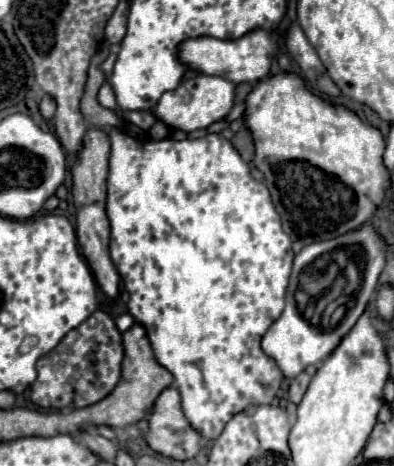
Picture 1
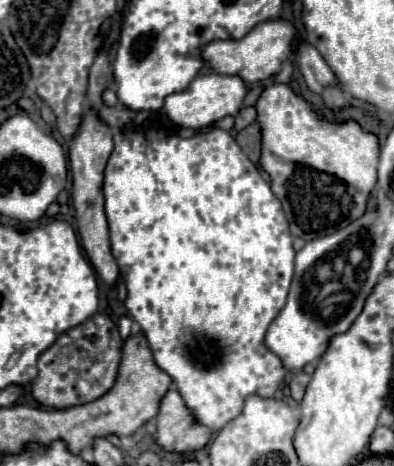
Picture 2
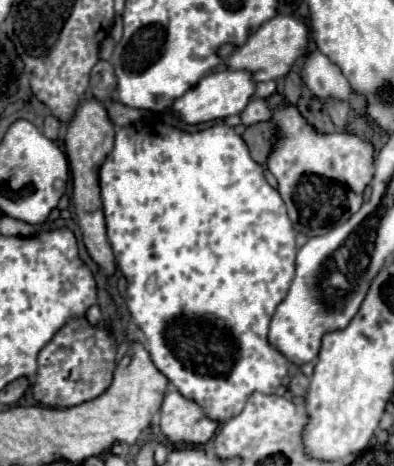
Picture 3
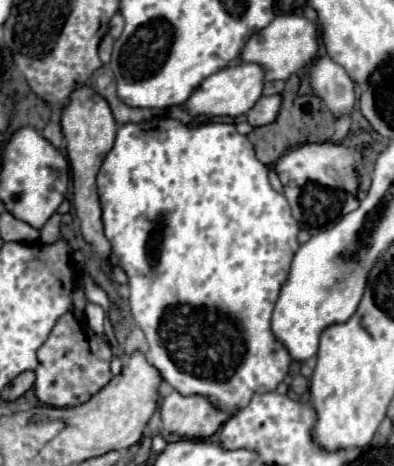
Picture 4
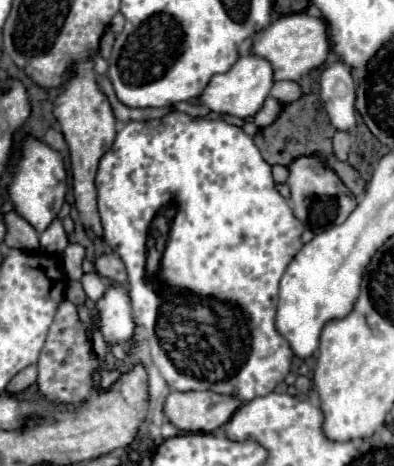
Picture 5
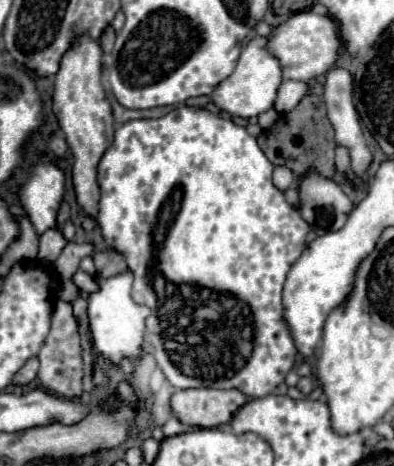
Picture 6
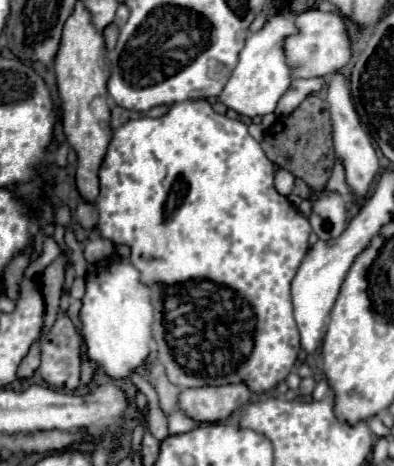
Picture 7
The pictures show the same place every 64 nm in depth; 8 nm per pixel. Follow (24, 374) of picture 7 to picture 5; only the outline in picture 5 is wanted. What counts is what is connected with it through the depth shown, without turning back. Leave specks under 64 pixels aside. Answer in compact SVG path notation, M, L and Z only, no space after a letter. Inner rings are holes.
M30 364L28 368L20 370L20 372L10 380L10 384L6 386L6 390L14 394L14 392L20 392L20 390L28 388L28 386L34 384L34 382L36 382L36 364Z

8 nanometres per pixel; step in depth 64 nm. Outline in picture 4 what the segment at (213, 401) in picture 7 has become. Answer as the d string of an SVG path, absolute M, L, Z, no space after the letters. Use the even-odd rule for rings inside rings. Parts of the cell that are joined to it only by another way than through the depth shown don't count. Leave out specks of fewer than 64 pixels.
M176 390L162 400L160 412L164 428L182 438L208 438L230 418L206 396L182 396Z

